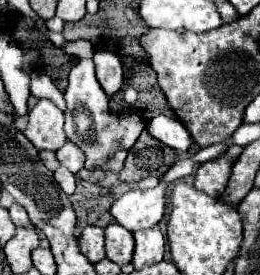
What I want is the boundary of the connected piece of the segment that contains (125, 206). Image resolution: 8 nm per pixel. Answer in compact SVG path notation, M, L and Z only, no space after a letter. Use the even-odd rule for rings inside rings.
M178 160L170 168L170 172L158 182L156 188L126 192L110 208L114 220L118 224L122 224L130 232L156 226L164 218L166 190L170 188L170 184L174 180L178 180L180 176L190 174L190 170L192 170L192 162L190 160Z

